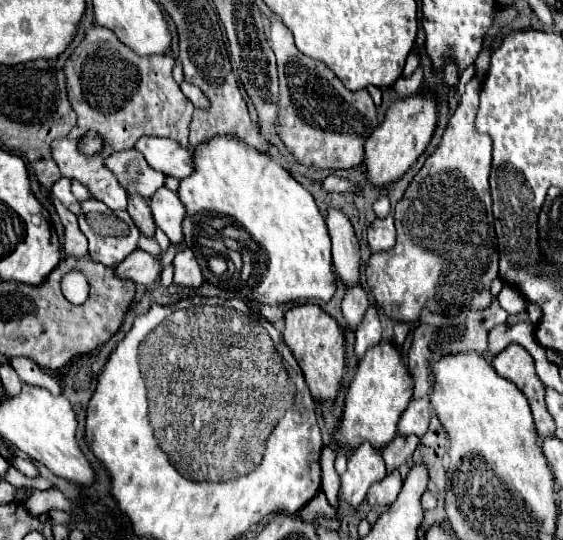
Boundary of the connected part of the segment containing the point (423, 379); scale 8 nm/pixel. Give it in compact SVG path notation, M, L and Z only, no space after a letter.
M496 300L492 302L492 306L488 310L462 310L458 316L444 316L444 318L436 318L436 314L428 314L428 310L424 310L424 314L420 316L422 326L416 330L414 334L414 342L408 354L408 374L412 378L412 398L422 398L430 392L432 388L432 372L430 372L430 360L442 358L446 354L456 354L456 352L470 352L476 350L478 354L482 354L486 350L486 338L488 332L496 326L496 324L504 324L508 318L506 310L502 310Z

